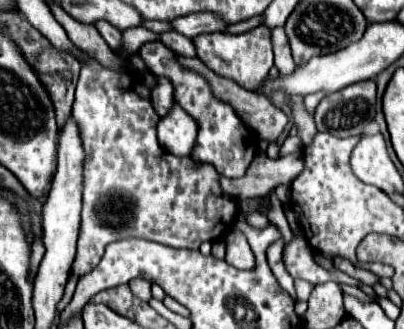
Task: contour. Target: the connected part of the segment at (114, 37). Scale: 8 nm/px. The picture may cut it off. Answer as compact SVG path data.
M94 22L94 26L100 32L100 36L108 42L108 46L112 50L118 50L118 46L122 42L122 32L116 26L110 26L110 22Z

